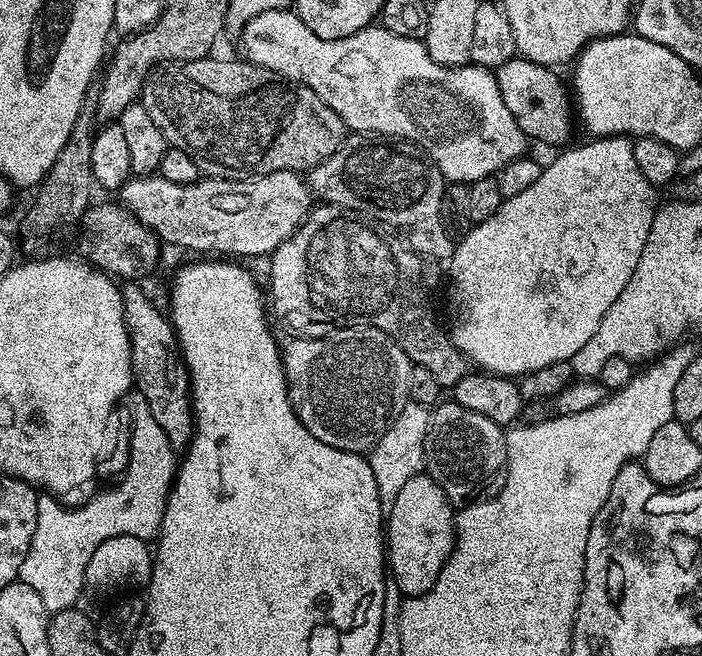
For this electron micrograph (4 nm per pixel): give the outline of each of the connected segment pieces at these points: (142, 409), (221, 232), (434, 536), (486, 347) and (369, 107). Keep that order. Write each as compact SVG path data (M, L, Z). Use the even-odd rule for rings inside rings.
M137 403L136 412L131 417L136 424L136 440L132 440L132 472L128 472L128 480L124 480L124 488L119 488L108 496L93 495L81 508L63 508L55 495L44 494L38 502L38 526L34 530L34 538L30 538L30 550L22 562L19 583L30 586L30 590L42 598L42 606L51 614L67 608L77 607L80 592L85 591L86 565L90 563L90 554L106 542L106 538L115 536L133 536L151 541L159 533L160 523L168 505L168 495L172 489L172 481L176 479L178 452L173 448L170 438L162 431L162 426L150 414L150 406Z
M278 170L274 174L247 176L244 180L201 178L192 184L166 182L159 174L133 178L118 192L119 203L130 209L165 244L185 248L196 254L215 254L220 258L267 257L278 245L296 233L300 223L314 207L308 181L299 172Z
M421 474L410 478L406 486L394 498L394 506L386 512L386 564L390 569L390 580L396 583L396 588L404 592L405 597L420 596L442 574L442 566L452 553L452 545L456 542L456 525L454 523L454 505L446 498L442 486L434 482L434 478L427 474Z
M601 136L592 138L587 141L589 144L580 144L577 148L568 146L563 149L561 156L553 158L549 164L543 165L538 182L534 182L534 186L529 186L527 190L522 190L522 194L514 194L505 198L498 206L498 210L494 210L494 214L490 214L490 218L486 218L480 224L473 224L470 231L466 235L459 237L458 243L453 247L450 267L452 267L452 328L450 324L450 335L454 346L458 346L458 350L463 356L468 357L473 365L479 369L497 376L507 376L509 378L523 378L530 372L537 372L551 364L563 364L571 361L574 354L578 354L578 350L582 350L582 346L586 346L586 342L590 342L590 338L594 338L594 330L598 330L598 326L602 322L602 318L606 314L606 310L610 310L610 306L614 306L614 301L618 299L618 294L622 294L622 290L626 290L626 282L630 282L630 278L634 278L634 270L638 266L638 258L642 258L642 250L646 246L646 238L650 238L650 226L656 217L656 209L658 207L658 199L656 200L657 185L646 182L646 178L642 174L642 170L638 170L638 162L634 162L634 150L632 149L633 141L627 136Z
M292 10L262 12L245 22L239 36L240 44L244 47L244 52L242 52L243 59L249 60L251 64L274 70L277 77L283 78L285 81L299 82L303 87L314 90L314 94L318 94L318 98L322 98L322 102L326 102L326 106L330 106L330 110L334 110L334 114L338 114L338 118L342 118L345 129L351 130L353 133L375 134L380 138L391 138L393 141L409 140L410 143L417 144L421 148L419 151L431 163L435 164L437 170L444 175L445 181L454 184L473 184L475 180L481 180L487 176L495 176L500 169L505 168L510 162L514 162L529 151L529 137L525 136L523 130L520 129L520 123L516 121L514 114L510 114L510 109L506 106L506 102L502 102L502 90L498 90L498 82L495 75L489 69L482 68L480 65L471 62L461 64L458 68L442 66L430 58L428 47L424 45L423 40L398 38L398 34L390 34L390 30L379 26L373 26L373 28L361 26L354 34L350 34L346 38L338 38L337 40L318 38L318 34L314 34L314 30L310 30L310 26L306 26L306 22L302 22L296 16L295 11Z

